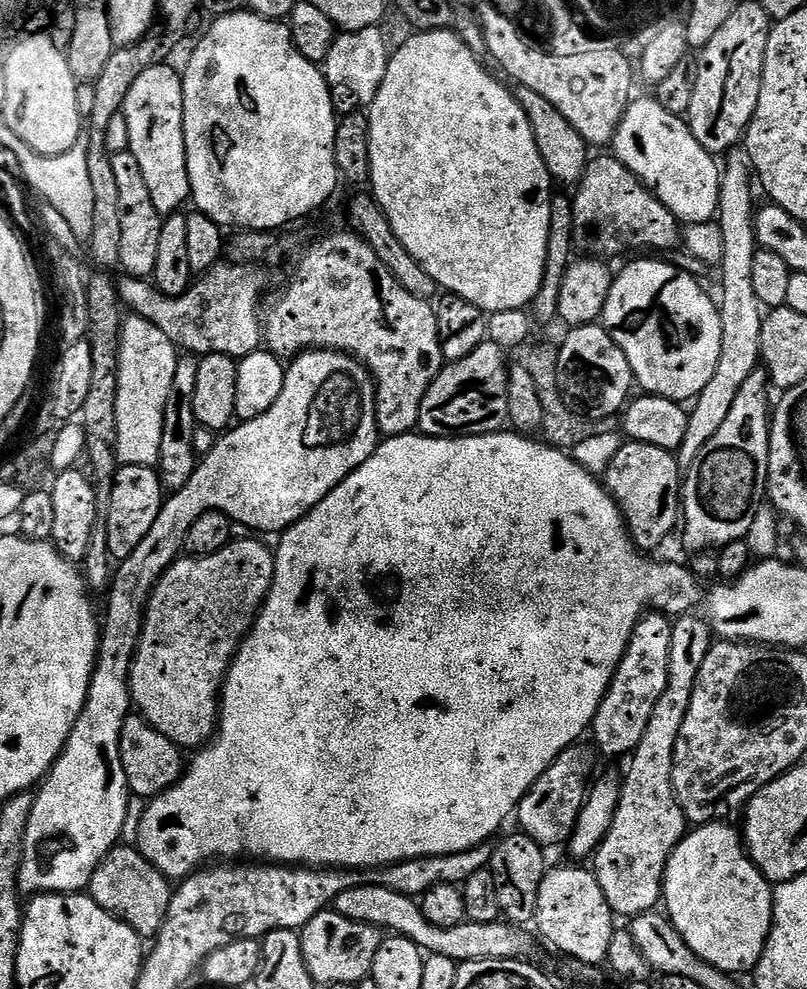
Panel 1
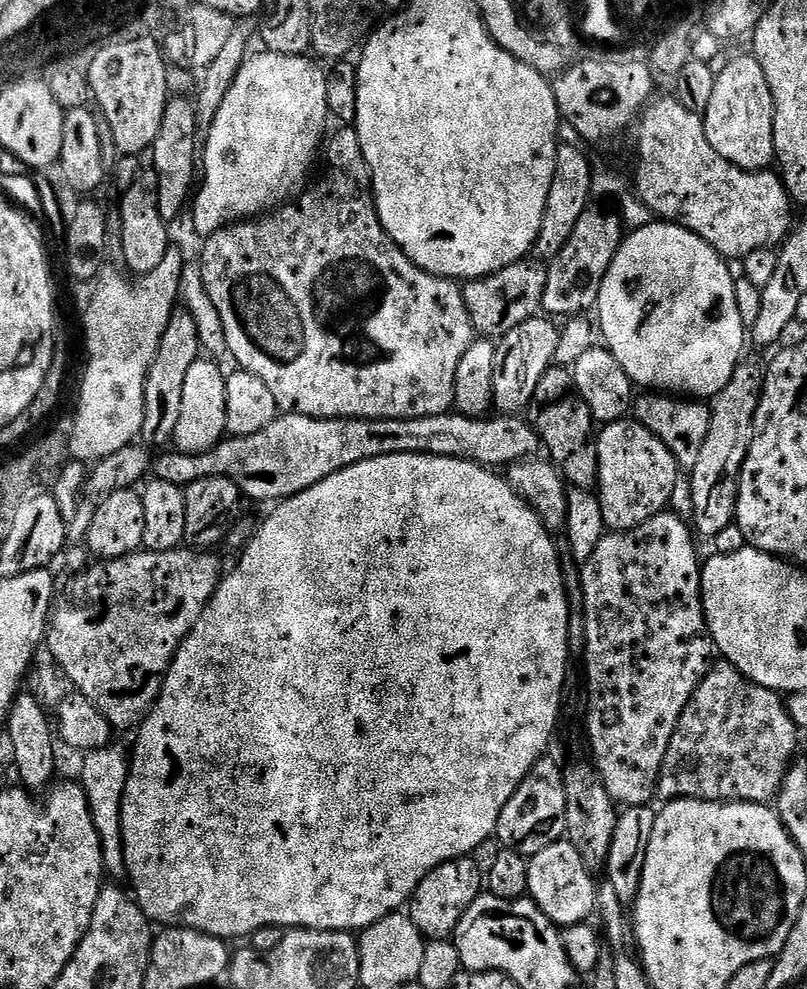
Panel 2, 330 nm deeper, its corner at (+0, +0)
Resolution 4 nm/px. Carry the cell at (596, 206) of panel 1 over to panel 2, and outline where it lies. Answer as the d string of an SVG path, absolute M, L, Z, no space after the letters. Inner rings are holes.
M589 206L578 218L570 242L547 265L548 282L543 311L552 318L571 318L595 309L600 284L610 270L626 235L626 225L619 211ZM589 308L589 310L587 309Z

